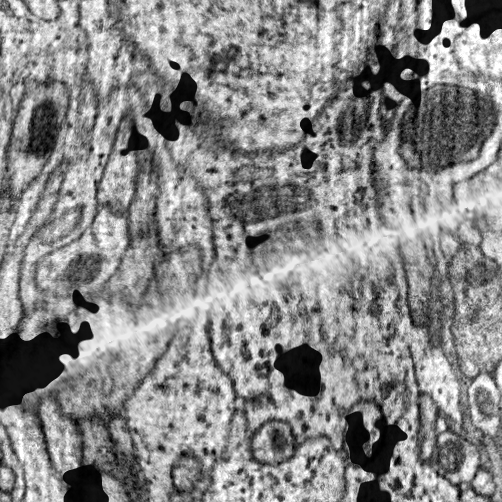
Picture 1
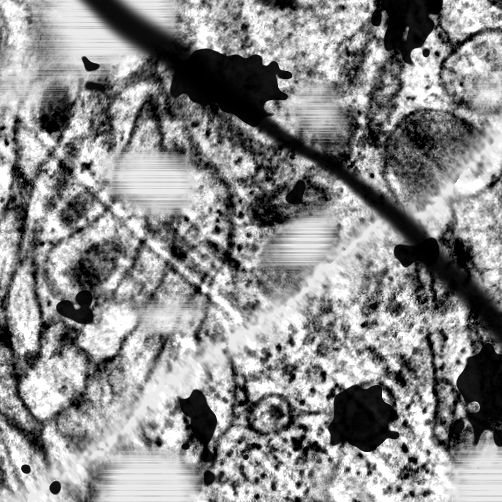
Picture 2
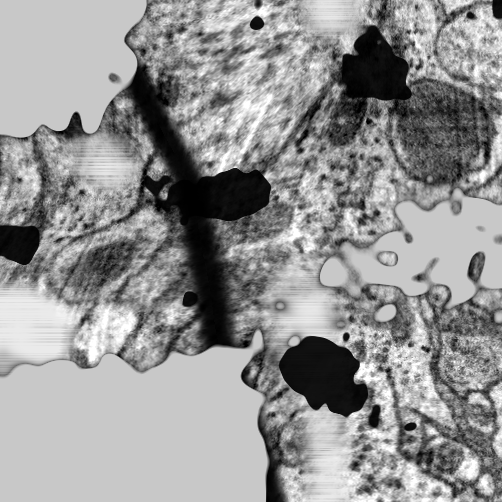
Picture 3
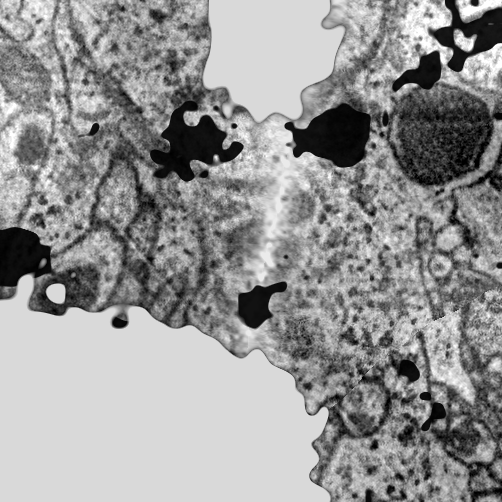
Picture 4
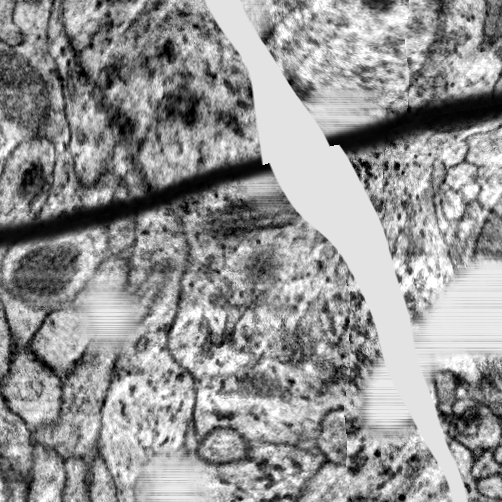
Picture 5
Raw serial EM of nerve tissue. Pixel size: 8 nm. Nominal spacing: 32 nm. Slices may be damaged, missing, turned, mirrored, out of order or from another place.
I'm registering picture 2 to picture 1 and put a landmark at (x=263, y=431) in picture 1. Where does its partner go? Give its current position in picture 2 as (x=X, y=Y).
(x=262, y=404)

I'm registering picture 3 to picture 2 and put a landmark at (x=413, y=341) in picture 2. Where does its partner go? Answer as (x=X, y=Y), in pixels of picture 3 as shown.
(x=371, y=375)

